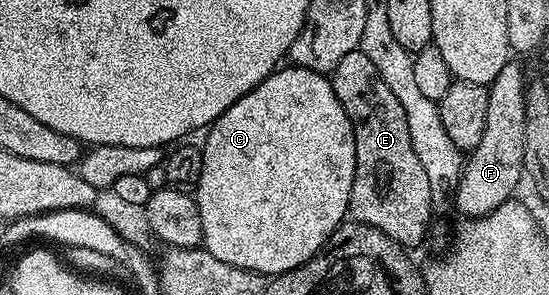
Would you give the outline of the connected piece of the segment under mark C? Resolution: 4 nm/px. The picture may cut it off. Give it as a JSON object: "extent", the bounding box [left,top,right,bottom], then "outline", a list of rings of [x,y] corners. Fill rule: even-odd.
{"extent":[192,67,356,278],"outline":[[[279,67],[271,76],[264,78],[260,86],[244,94],[244,98],[240,98],[232,106],[228,106],[228,110],[224,110],[224,114],[220,114],[220,118],[210,125],[205,136],[206,144],[201,145],[200,182],[198,189],[192,195],[200,210],[202,244],[206,251],[211,252],[220,262],[228,262],[232,266],[260,272],[267,278],[279,276],[281,272],[292,270],[308,258],[312,258],[312,254],[321,250],[326,239],[337,230],[338,225],[347,219],[352,194],[352,178],[356,174],[356,142],[352,122],[348,114],[344,114],[344,106],[340,106],[340,98],[336,98],[336,90],[332,90],[329,75],[307,68]]]}

